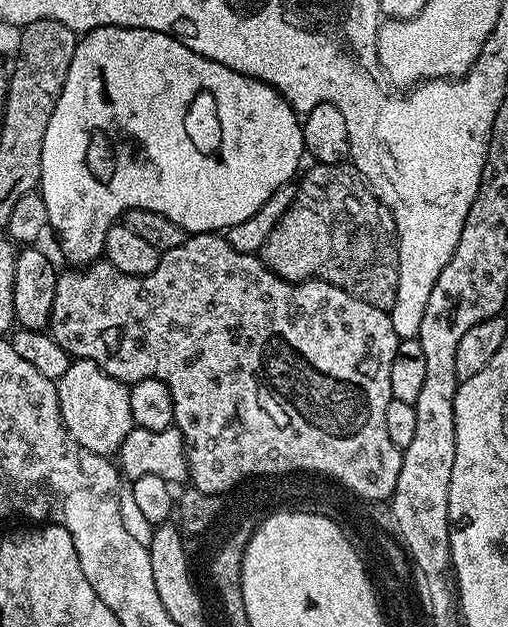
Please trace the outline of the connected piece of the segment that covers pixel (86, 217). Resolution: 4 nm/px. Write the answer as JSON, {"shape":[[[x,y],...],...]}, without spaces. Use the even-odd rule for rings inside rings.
{"shape":[[[100,26],[82,33],[75,48],[75,56],[71,56],[71,68],[67,68],[63,92],[55,104],[55,112],[51,112],[51,124],[47,124],[41,153],[39,192],[43,196],[43,204],[47,204],[47,216],[52,233],[55,232],[61,237],[61,250],[69,261],[66,263],[80,268],[98,261],[105,248],[107,232],[129,210],[159,212],[167,216],[167,220],[175,220],[175,224],[179,224],[179,228],[183,228],[189,234],[225,232],[230,226],[243,224],[247,216],[255,216],[255,212],[259,212],[259,208],[267,204],[275,188],[290,185],[302,169],[301,158],[303,159],[305,154],[305,141],[301,123],[302,119],[292,104],[272,86],[191,52],[191,48],[187,48],[170,34],[126,26]]]}

